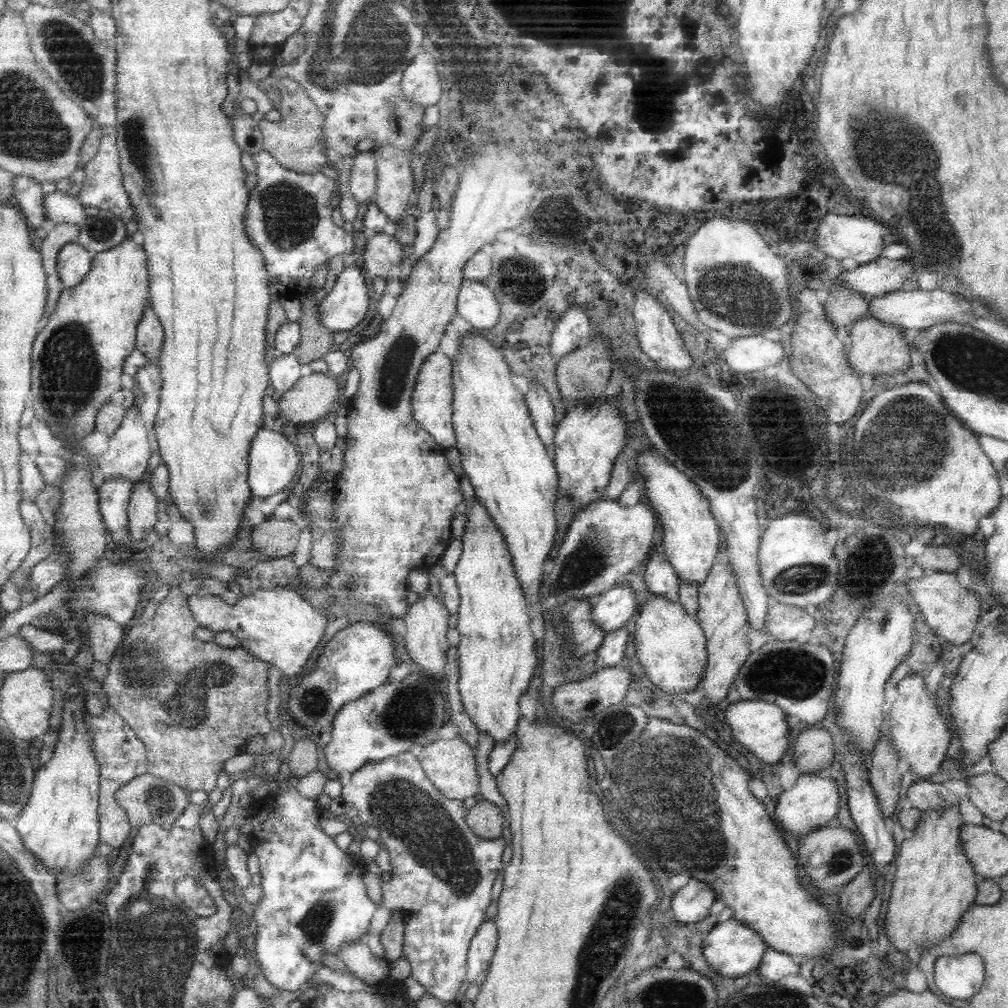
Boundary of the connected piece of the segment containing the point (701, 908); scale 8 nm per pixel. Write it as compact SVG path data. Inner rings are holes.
M690 879L672 898L673 918L684 924L696 923L709 916L710 906L715 902L714 891L708 885Z

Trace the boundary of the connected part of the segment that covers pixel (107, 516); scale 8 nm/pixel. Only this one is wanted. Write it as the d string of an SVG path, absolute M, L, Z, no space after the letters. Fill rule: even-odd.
M111 478L99 488L102 497L102 514L115 544L135 547L130 530L129 506L136 482L127 478Z

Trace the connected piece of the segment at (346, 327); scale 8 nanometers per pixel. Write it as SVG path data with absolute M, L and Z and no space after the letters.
M349 263L322 304L322 320L332 332L350 332L365 322L370 310L370 286L366 271Z

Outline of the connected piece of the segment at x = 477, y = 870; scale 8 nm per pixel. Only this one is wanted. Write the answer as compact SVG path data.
M410 752L362 768L361 771L354 775L350 784L343 788L342 797L346 799L346 802L349 802L354 809L358 809L359 817L357 824L378 829L381 834L382 844L389 849L391 864L393 865L393 878L388 880L388 884L386 884L388 888L384 888L384 900L382 900L380 904L380 910L381 908L384 908L384 910L402 910L408 915L404 957L412 964L413 977L423 985L428 993L432 993L445 1003L454 1004L460 1002L462 999L460 988L462 988L464 982L467 982L467 976L469 975L469 952L474 940L474 935L480 930L480 926L482 922L484 922L484 918L486 918L486 908L488 908L488 904L490 904L490 900L492 900L492 898L490 898L490 888L492 888L492 884L494 884L494 880L496 880L496 876L498 876L498 870L502 868L502 858L500 858L500 856L502 856L504 846L506 846L504 837L486 841L484 838L478 836L469 826L468 817L471 810L468 810L468 808L464 806L463 800L452 800L442 793L441 790L434 785L429 774L423 768L419 756L414 756L414 754Z

